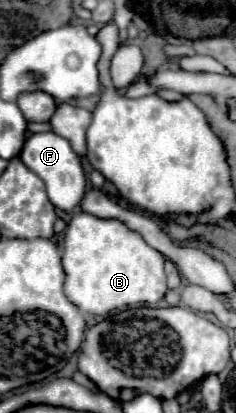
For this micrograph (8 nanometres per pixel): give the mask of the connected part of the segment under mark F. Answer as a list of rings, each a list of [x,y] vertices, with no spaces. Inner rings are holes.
[[[54,131],[34,133],[26,139],[20,159],[24,161],[24,165],[30,171],[34,171],[46,183],[46,191],[48,191],[48,197],[54,203],[54,207],[58,207],[62,211],[74,211],[74,207],[78,207],[80,199],[86,193],[86,175],[84,175],[80,157],[72,151],[70,143],[64,137],[56,135]]]

